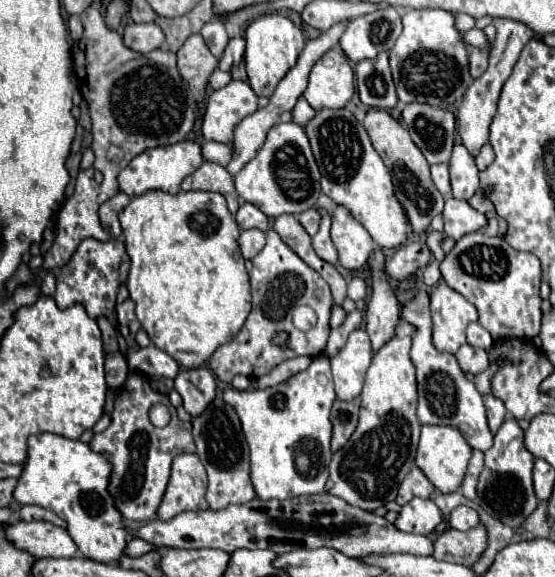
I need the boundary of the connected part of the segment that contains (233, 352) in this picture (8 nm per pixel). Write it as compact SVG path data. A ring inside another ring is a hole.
M267 231L267 245L259 255L253 257L253 269L249 271L251 279L251 297L253 297L253 309L241 327L241 331L225 345L221 345L209 365L213 373L223 381L231 383L233 375L241 373L247 377L261 377L267 375L273 367L277 367L281 361L297 357L297 355L319 355L325 349L327 337L329 337L329 315L331 315L331 291L325 279L311 269L299 255L295 255L277 235L277 231ZM299 305L309 305L317 313L317 325L309 331L299 331L291 317L293 309ZM275 331L287 331L289 343L287 347L277 347L271 341L271 335Z

